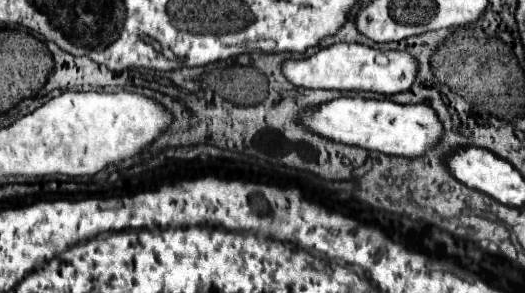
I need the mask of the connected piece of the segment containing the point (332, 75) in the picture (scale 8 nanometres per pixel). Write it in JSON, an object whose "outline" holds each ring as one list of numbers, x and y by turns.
{"outline":[[331,44,313,56,295,60,289,58,281,64,281,72,293,86,325,88,325,90,369,90,379,94,397,94,411,88,417,74,417,62,407,52,373,50,363,44]]}

